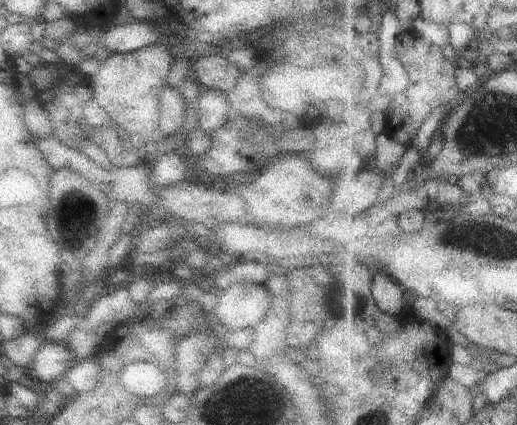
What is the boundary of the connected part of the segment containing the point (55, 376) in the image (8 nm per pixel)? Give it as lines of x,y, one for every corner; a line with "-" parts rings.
47,340
33,359
31,373
52,387
64,378
74,362
75,358
64,342

